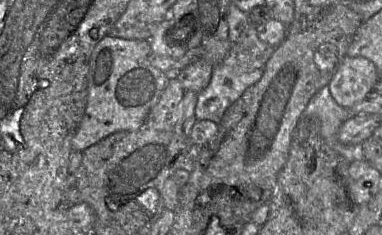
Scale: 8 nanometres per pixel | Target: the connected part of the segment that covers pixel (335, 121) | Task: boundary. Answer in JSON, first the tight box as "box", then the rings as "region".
{"box":[304,85,364,160],"region":[[[328,85],[320,89],[310,100],[304,117],[319,121],[320,135],[329,147],[351,160],[364,158],[362,145],[345,145],[338,140],[340,126],[350,116],[349,109],[340,106],[332,97]]]}

